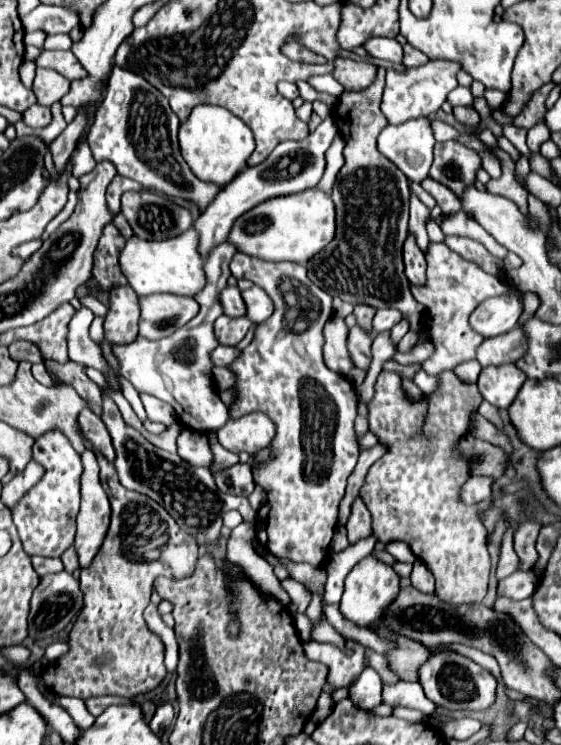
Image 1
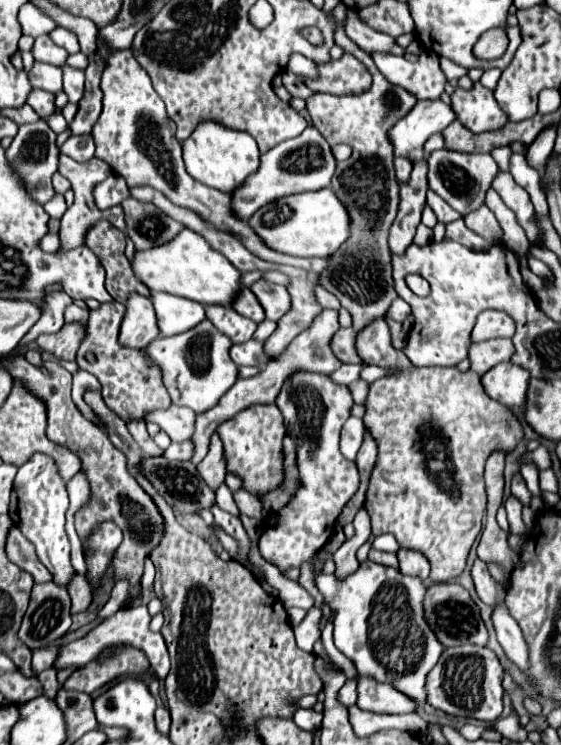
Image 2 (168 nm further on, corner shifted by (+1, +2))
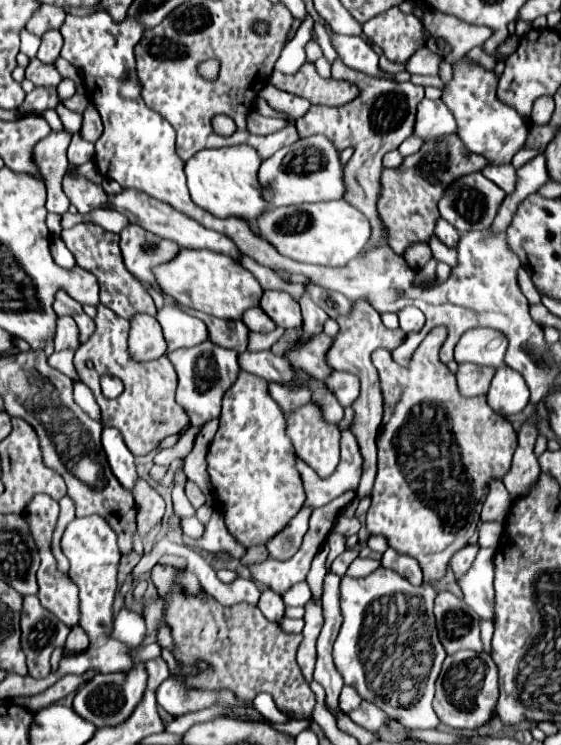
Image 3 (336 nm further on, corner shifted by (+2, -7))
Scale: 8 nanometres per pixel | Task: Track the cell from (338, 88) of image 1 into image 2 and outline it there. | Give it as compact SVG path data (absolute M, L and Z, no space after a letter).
M290 54L288 58L288 68L296 74L296 76L314 76L314 62L308 60L302 54Z

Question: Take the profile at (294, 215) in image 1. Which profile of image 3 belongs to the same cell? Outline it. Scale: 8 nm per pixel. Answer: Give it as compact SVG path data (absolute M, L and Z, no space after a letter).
M329 201L329 203L303 203L303 205L281 205L269 209L261 219L257 219L259 235L269 241L281 255L315 265L339 267L349 259L357 257L365 247L371 227L365 215L351 207L347 201Z

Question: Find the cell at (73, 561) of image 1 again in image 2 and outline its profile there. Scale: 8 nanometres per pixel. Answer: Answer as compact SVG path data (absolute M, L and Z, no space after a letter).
M76 574L74 576L74 582L70 582L70 598L72 598L72 608L70 612L72 614L78 614L78 612L84 612L90 602L92 602L92 590L86 582L86 578L82 574Z

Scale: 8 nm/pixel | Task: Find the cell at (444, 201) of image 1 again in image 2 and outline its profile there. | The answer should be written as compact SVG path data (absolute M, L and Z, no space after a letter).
M428 190L428 206L434 210L438 222L442 222L442 224L450 224L450 222L462 218L456 210L452 210L452 208L446 204L446 200L438 198L438 194L434 194L432 190Z

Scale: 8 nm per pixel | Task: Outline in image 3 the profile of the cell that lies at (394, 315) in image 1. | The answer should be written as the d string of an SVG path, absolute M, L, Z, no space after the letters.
M405 307L405 309L401 309L397 315L399 315L401 329L403 329L405 333L409 333L409 331L419 331L419 329L425 325L425 315L423 315L417 307Z

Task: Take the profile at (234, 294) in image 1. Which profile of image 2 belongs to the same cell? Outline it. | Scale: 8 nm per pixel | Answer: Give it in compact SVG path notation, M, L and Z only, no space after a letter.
M242 290L242 298L238 298L238 302L234 302L232 308L238 310L238 314L254 320L256 324L266 318L264 308L260 306L260 302L258 302L258 298L252 294L252 290Z

